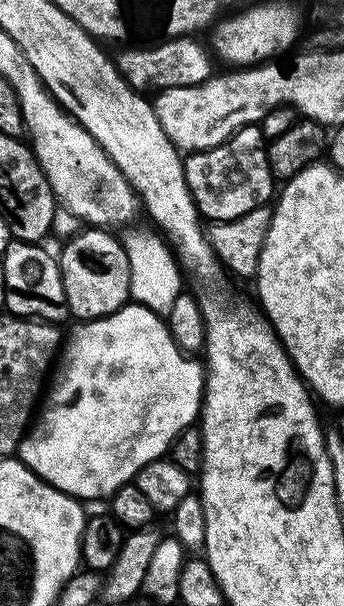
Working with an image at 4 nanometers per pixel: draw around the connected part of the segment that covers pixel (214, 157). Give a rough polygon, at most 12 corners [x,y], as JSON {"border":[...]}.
{"border":[[242,126],[189,152],[184,178],[208,223],[274,197],[266,138]]}

